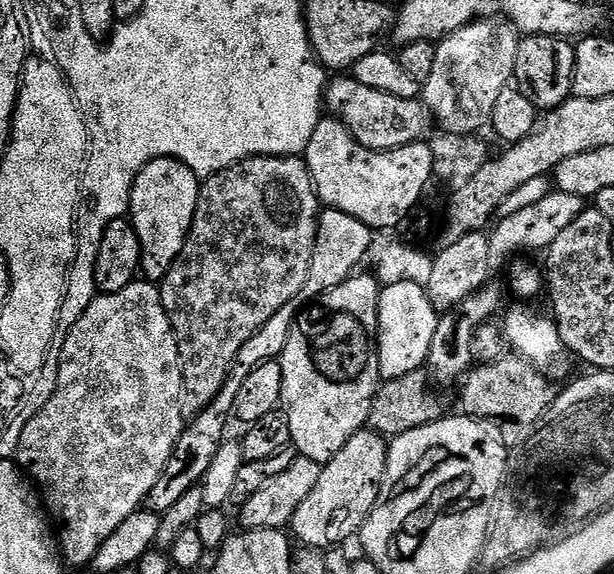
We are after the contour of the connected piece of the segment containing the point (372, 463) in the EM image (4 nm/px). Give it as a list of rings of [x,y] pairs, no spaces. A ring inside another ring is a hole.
[[[363,430],[352,434],[344,450],[340,450],[336,458],[322,465],[320,482],[316,482],[312,494],[304,498],[300,510],[296,510],[294,515],[292,536],[301,547],[329,550],[345,545],[345,540],[353,536],[355,539],[361,533],[362,524],[376,506],[376,498],[382,489],[387,451],[387,441],[381,434]]]

